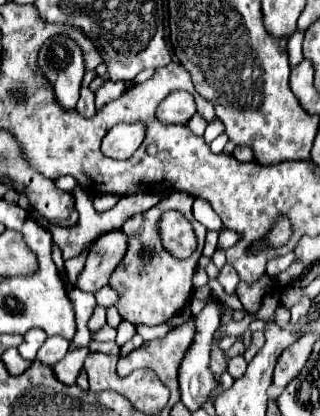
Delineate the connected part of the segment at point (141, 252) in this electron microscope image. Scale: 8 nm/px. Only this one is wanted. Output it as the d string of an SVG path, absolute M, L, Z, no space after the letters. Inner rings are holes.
M173 191L169 193L169 197L161 199L159 205L151 207L149 211L145 213L139 213L139 215L133 215L131 219L127 219L127 223L123 225L123 231L127 235L131 235L129 239L129 251L127 255L123 257L119 269L111 275L111 281L109 285L113 289L119 291L121 299L117 303L117 309L121 313L123 319L131 321L133 325L135 323L143 323L143 325L161 325L165 323L171 315L179 313L185 303L187 303L187 297L191 297L191 291L193 291L193 283L191 283L191 277L197 269L197 263L199 263L199 257L203 253L203 243L205 243L205 235L207 235L207 229L195 221L193 213L191 213L191 205L193 205L193 197L187 195L187 193L181 193L181 191ZM169 209L177 209L181 211L193 225L195 233L197 233L197 251L189 257L189 259L177 259L177 257L171 257L163 245L161 245L161 239L157 235L157 221L161 217L163 211L169 211Z

